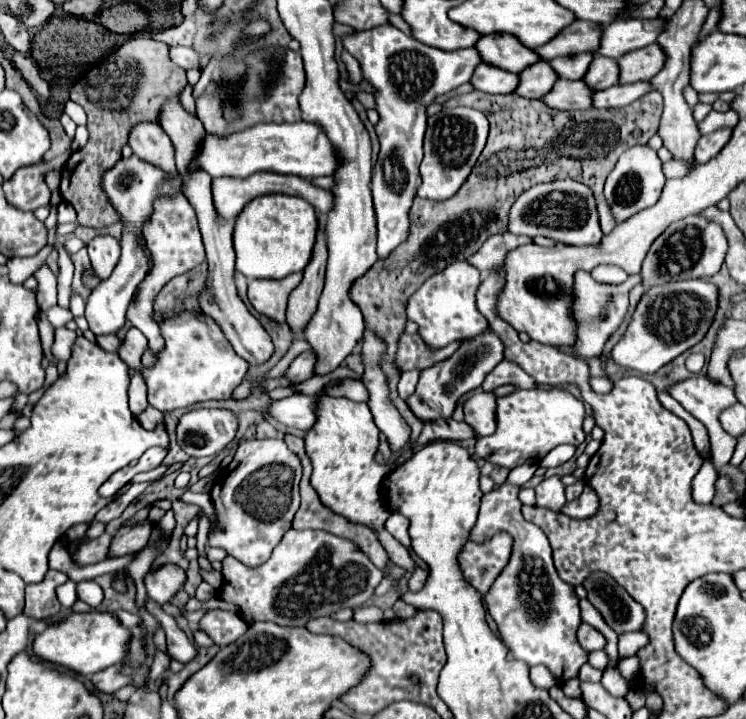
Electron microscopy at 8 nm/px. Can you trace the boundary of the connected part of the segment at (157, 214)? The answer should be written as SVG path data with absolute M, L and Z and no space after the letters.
M183 194L175 196L173 200L157 200L155 202L153 216L147 222L147 228L145 228L145 240L147 240L147 248L153 256L153 268L149 270L145 280L139 284L139 292L137 292L135 300L131 300L129 310L127 310L127 320L147 336L149 346L147 346L141 362L143 362L145 368L151 368L157 360L157 354L163 350L163 336L161 336L161 330L159 330L159 322L153 318L155 296L159 294L159 290L171 278L193 270L195 266L199 266L205 260L205 250L203 250L195 210L191 208L189 200Z

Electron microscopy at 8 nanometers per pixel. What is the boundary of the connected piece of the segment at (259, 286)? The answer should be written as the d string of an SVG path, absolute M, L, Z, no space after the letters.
M292 273L283 280L251 280L249 282L249 302L253 308L277 322L285 320L285 308L287 308L287 296L289 292L300 284L303 274Z

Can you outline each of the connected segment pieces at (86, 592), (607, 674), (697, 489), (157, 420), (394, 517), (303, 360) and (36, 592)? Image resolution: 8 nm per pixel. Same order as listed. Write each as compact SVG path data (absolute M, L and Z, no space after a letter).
M89 580L89 582L79 582L79 584L77 584L77 598L83 600L83 602L87 602L89 606L97 608L97 606L101 604L101 600L103 600L103 590L101 590L101 586L99 586L97 582L93 582L93 580Z
M618 665L603 672L601 684L615 697L625 697L628 693L626 679L619 672Z
M705 456L697 476L693 478L693 498L695 498L695 502L707 504L707 502L711 502L715 498L715 494L717 494L717 488L715 488L717 478L719 476L717 476L713 464L711 464L711 458Z
M149 404L137 418L139 418L139 424L141 424L145 430L153 430L155 426L163 424L163 412L157 410L157 408L151 406L151 404Z
M391 514L387 520L385 520L385 530L395 538L399 540L405 548L411 546L411 538L409 538L409 520L401 514Z
M301 352L287 368L285 378L291 382L303 382L313 376L313 364L315 364L315 354L313 352Z
M49 570L45 580L39 584L27 586L27 596L25 596L25 608L23 614L27 618L43 620L43 618L55 618L61 610L61 604L57 600L57 586L65 584L69 576L61 570Z

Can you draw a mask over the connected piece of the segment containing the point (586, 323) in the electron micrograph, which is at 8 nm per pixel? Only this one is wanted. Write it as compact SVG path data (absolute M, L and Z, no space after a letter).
M585 270L575 272L573 276L573 302L571 302L571 318L575 320L575 344L571 346L575 358L589 360L597 358L603 352L607 340L621 326L627 310L629 310L629 290L631 284L601 284L593 280L593 276Z

